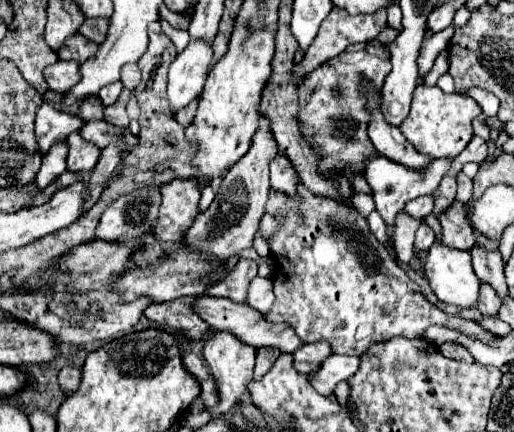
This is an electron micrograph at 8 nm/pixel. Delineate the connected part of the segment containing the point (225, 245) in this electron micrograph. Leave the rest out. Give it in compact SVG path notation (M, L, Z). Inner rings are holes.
M262 117L258 121L258 131L254 135L254 143L250 151L230 169L230 173L222 179L218 193L208 207L206 213L200 213L194 219L194 225L186 231L184 241L204 251L206 255L218 257L218 259L230 259L236 257L242 249L252 247L254 233L258 231L258 223L264 215L264 205L268 201L268 189L270 189L270 159L278 153L270 119Z

